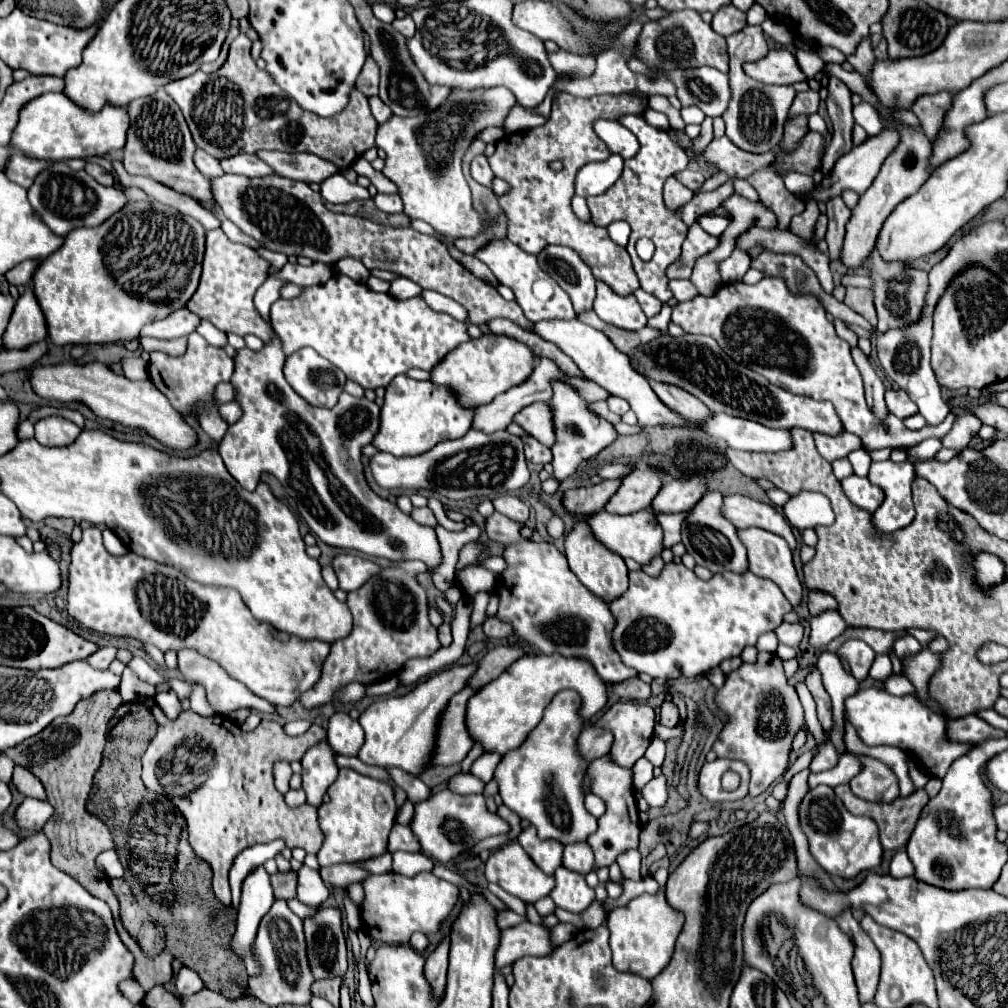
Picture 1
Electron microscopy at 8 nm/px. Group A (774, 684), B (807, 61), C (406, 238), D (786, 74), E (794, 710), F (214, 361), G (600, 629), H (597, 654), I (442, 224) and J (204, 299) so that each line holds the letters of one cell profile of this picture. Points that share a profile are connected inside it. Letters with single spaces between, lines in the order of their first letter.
A E
B
C
D
F
G H
I
J

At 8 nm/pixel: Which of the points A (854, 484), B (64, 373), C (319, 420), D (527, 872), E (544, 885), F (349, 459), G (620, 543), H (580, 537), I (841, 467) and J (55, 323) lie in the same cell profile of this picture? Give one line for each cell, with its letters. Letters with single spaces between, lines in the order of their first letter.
A
B
C F
D E
G
H
I
J

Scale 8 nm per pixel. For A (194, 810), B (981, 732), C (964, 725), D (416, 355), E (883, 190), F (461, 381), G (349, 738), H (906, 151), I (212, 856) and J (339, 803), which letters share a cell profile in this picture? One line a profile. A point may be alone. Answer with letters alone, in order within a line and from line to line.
A I
B C
D
E H
F
G
J

